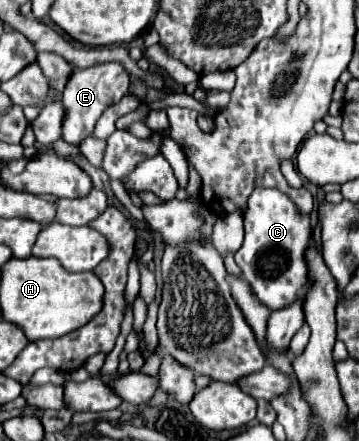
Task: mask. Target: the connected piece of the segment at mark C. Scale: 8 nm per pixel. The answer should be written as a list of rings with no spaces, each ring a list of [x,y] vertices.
[[[268,187],[254,189],[244,211],[244,243],[234,259],[254,295],[272,311],[294,303],[298,289],[308,283],[306,249],[310,239],[310,215],[298,215],[294,201],[286,193]]]

